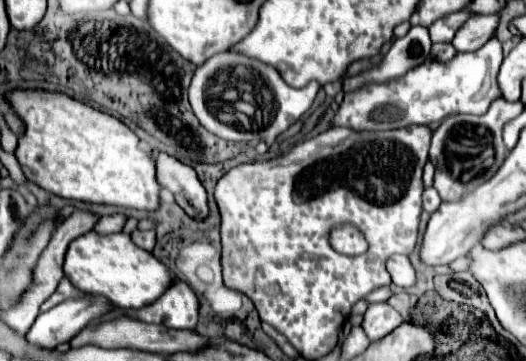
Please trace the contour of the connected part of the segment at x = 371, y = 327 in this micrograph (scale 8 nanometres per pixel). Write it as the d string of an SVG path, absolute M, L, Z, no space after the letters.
M370 303L364 313L362 327L370 341L378 341L392 329L396 329L400 323L402 323L400 315L380 315L380 303Z

